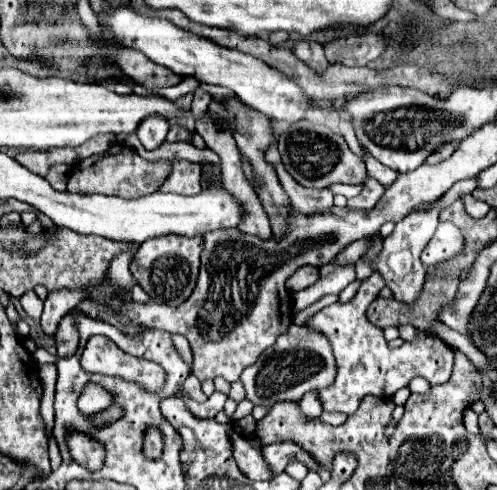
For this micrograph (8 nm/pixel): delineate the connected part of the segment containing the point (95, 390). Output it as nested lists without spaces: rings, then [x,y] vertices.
[[[88,382],[84,386],[80,398],[78,398],[78,410],[86,416],[92,416],[92,414],[98,414],[98,412],[106,410],[112,402],[114,402],[112,392],[108,392],[106,388],[102,388],[98,384]]]

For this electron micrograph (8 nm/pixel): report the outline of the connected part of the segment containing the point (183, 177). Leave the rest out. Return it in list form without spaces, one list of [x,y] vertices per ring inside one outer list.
[[[172,160],[172,174],[166,184],[160,188],[162,192],[178,192],[178,194],[196,194],[198,186],[198,164],[186,160]]]

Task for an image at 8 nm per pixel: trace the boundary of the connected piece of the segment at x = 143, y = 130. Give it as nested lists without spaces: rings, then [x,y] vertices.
[[[152,116],[152,118],[144,120],[144,124],[140,124],[136,134],[138,134],[138,138],[146,150],[156,150],[164,142],[168,128],[170,128],[168,122],[156,120],[156,116]]]

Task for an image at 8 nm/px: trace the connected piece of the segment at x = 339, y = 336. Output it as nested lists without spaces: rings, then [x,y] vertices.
[[[374,272],[368,280],[362,282],[358,294],[350,302],[328,306],[308,322],[310,328],[316,328],[318,332],[324,332],[324,336],[328,336],[332,350],[336,354],[336,364],[338,364],[336,382],[330,388],[320,390],[320,402],[326,412],[352,414],[356,412],[360,400],[366,394],[390,398],[396,390],[408,386],[408,382],[416,376],[422,376],[432,386],[436,386],[448,382],[452,374],[454,350],[438,336],[432,336],[428,332],[418,332],[416,340],[405,342],[396,350],[390,350],[382,336],[382,328],[368,322],[366,308],[382,290],[382,282],[384,280],[380,280],[380,274]]]

